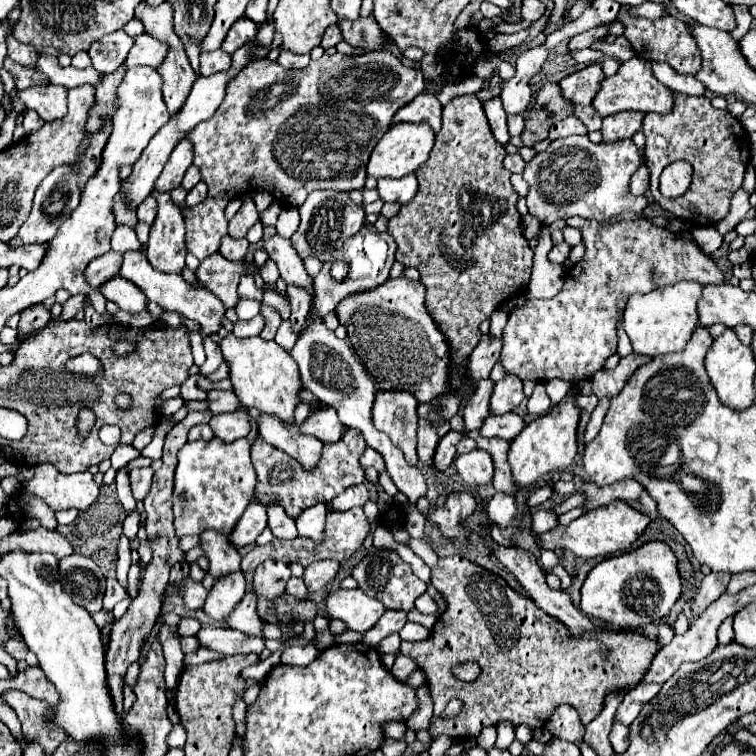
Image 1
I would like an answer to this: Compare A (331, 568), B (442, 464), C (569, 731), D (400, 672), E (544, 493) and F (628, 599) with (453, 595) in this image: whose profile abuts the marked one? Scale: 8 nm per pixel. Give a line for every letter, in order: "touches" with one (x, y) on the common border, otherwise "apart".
A: apart
B: apart
C: touches (570, 706)
D: touches (410, 658)
E: apart
F: touches (628, 627)

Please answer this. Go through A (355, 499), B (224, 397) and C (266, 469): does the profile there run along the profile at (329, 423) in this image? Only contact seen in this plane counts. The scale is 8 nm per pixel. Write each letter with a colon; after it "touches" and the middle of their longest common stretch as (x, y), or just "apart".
A: apart
B: apart
C: touches (337, 440)

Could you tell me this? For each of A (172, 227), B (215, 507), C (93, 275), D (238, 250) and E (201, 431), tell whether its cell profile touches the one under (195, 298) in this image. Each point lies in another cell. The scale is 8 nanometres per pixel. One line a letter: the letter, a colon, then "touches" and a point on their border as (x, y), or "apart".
A: touches (156, 269)
B: apart
C: touches (120, 264)
D: apart
E: apart

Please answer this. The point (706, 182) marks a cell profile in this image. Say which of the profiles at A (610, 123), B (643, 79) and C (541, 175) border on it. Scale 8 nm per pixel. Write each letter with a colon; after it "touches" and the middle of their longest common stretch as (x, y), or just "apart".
A: touches (641, 122)
B: touches (664, 113)
C: touches (642, 157)

